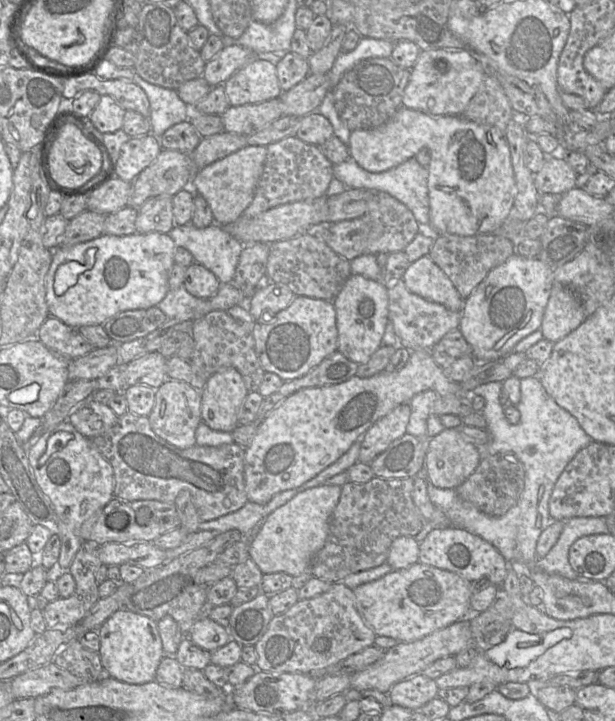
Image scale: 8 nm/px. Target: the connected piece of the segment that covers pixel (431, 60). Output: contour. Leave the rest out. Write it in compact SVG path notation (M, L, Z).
M443 49L421 51L410 70L410 79L404 90L402 107L431 116L460 116L476 94L485 77L474 51Z

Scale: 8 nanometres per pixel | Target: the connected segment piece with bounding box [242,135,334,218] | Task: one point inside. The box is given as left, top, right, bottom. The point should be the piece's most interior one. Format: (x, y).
(294, 170)

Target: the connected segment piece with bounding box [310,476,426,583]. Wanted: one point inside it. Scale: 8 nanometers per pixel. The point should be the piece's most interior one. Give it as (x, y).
(368, 516)

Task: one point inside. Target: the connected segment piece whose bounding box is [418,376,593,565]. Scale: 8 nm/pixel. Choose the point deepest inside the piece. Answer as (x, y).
(547, 437)

